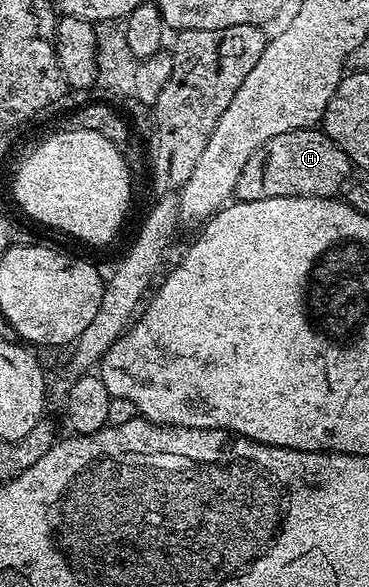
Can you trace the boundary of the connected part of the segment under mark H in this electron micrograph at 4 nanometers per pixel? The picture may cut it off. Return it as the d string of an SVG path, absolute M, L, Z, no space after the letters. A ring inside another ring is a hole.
M317 127L301 128L288 134L276 134L264 142L264 146L256 149L252 158L244 162L244 170L240 170L234 196L238 200L262 200L268 195L334 198L343 191L350 172L352 165L344 150L340 150L340 146L336 146L336 142L332 142L325 131ZM274 180L278 180L278 184L274 184Z

